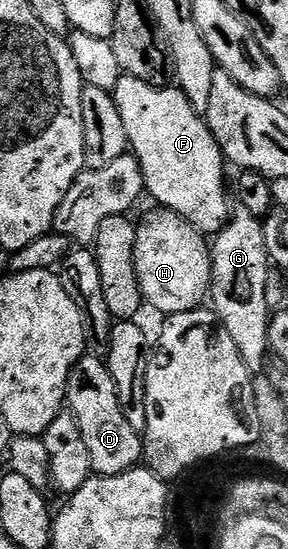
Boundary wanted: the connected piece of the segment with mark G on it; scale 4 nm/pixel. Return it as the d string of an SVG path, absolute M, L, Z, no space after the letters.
M237 207L232 210L229 222L218 231L211 241L213 255L213 284L211 308L227 327L227 335L235 339L243 363L250 373L257 375L270 356L269 318L271 310L267 303L267 279L271 262L267 243L263 239L263 224L251 211Z

